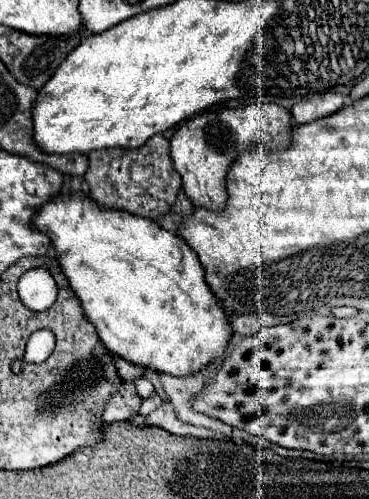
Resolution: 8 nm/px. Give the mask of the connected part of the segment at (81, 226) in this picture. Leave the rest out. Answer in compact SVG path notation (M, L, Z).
M77 192L73 196L67 196L67 194L55 196L51 202L47 202L39 210L39 214L35 214L35 226L49 236L51 244L57 250L57 258L61 262L61 268L63 268L65 276L69 278L73 292L81 300L81 308L83 308L85 316L95 324L95 328L99 332L99 338L103 340L103 344L115 356L119 356L119 358L123 358L123 360L127 360L131 364L155 370L155 372L185 378L185 376L193 376L197 372L203 372L211 362L215 362L217 358L221 358L225 354L225 350L229 346L229 340L231 340L231 320L223 312L223 304L219 304L219 300L215 300L215 294L207 288L205 272L203 272L203 266L199 264L199 256L193 252L193 248L183 238L167 232L165 228L161 228L153 220L147 220L147 218L141 218L141 216L135 216L135 214L127 214L125 210L103 210L89 196L85 196L83 192Z

